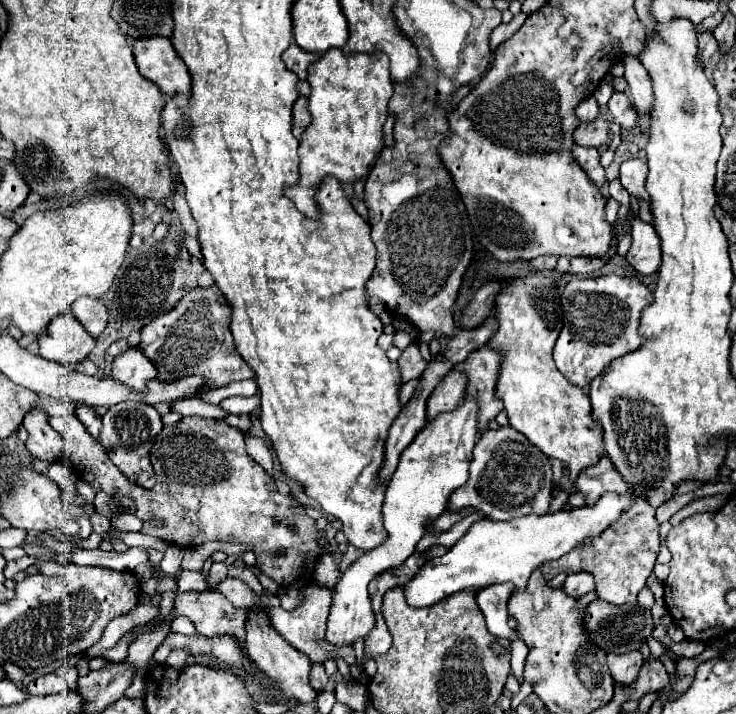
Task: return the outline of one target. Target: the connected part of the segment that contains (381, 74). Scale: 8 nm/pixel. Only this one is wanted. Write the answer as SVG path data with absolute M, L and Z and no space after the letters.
M329 49L317 63L309 67L309 85L311 85L311 95L309 95L309 111L313 115L311 127L301 137L301 147L299 147L299 157L301 157L301 177L297 185L287 187L289 199L295 201L299 211L311 219L319 219L319 203L315 199L319 185L323 183L325 177L335 177L341 183L355 183L355 181L365 181L375 159L379 157L381 149L385 147L383 143L383 123L387 119L387 103L393 95L393 83L389 77L389 57L381 51L375 53L353 53L345 55L341 49Z

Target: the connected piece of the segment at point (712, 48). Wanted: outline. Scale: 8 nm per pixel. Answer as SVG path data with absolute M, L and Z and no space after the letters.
M703 33L703 35L699 37L699 57L697 57L699 63L701 63L701 65L707 65L717 49L719 49L719 47L717 47L713 35L711 35L711 33Z

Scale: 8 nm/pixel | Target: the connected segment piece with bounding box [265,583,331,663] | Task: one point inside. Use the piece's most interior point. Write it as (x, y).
(306, 623)

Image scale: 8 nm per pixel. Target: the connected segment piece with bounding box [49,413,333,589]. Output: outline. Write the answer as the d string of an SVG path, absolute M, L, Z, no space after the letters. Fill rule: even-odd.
M75 413L49 417L49 425L61 435L63 451L71 465L95 491L101 489L109 495L121 491L135 497L135 515L143 521L141 533L179 541L179 545L199 545L203 541L249 545L257 555L255 567L285 589L303 589L311 579L317 559L333 549L329 543L325 547L319 543L325 531L315 529L315 521L305 513L305 507L275 489L275 481L247 455L245 435L227 423L183 417L179 423L163 427L151 447L151 463L157 479L153 489L129 485L129 479L107 459L107 451L99 441L91 439ZM155 521L163 525L155 527ZM289 525L295 525L297 533L291 533Z

